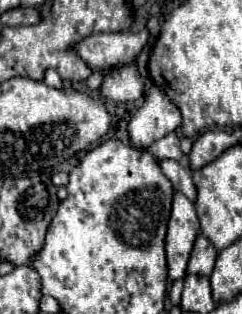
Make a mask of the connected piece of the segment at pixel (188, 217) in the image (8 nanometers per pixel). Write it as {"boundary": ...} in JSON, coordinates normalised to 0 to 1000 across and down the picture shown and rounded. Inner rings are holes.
{"boundary":[[[723,608],[707,691],[690,710],[690,755],[682,755],[698,889],[723,895],[764,882],[773,825],[814,742],[822,742],[822,697],[806,678],[806,653],[748,608]]]}

